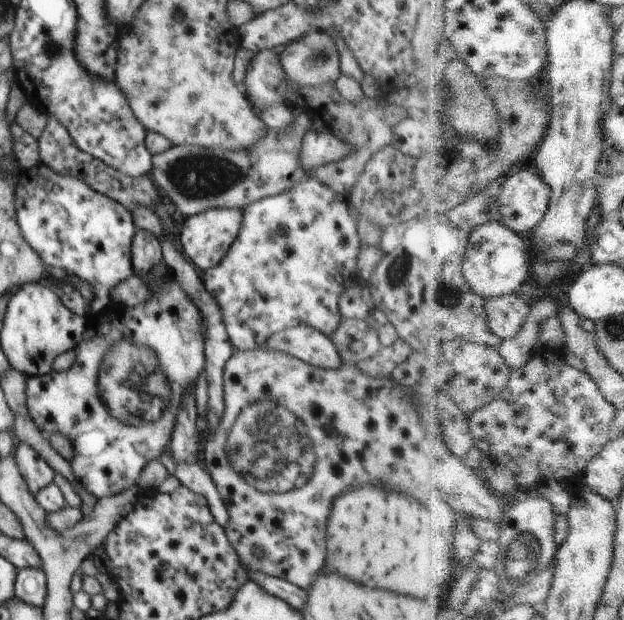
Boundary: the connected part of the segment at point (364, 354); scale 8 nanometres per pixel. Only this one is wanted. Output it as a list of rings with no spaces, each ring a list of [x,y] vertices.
[[[341,320],[330,338],[339,350],[343,364],[354,366],[360,360],[368,360],[378,354],[382,344],[377,329],[363,320]]]

